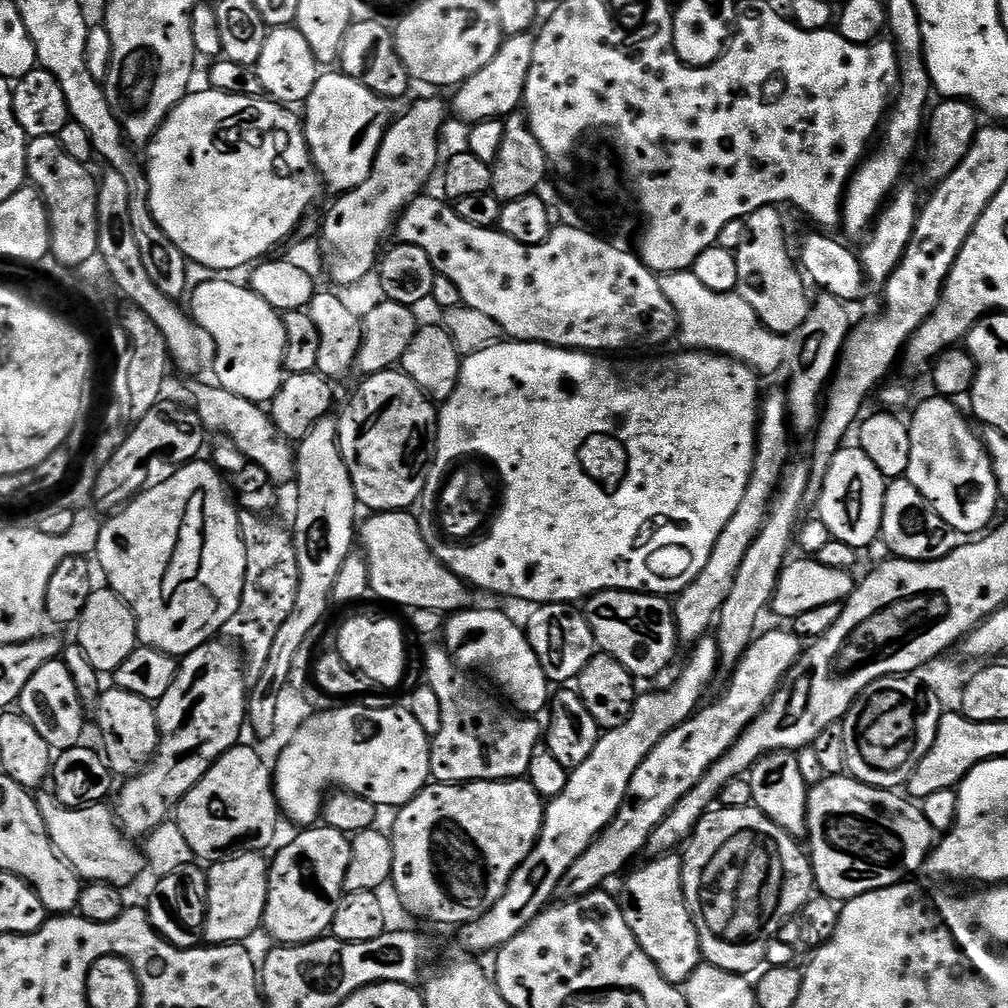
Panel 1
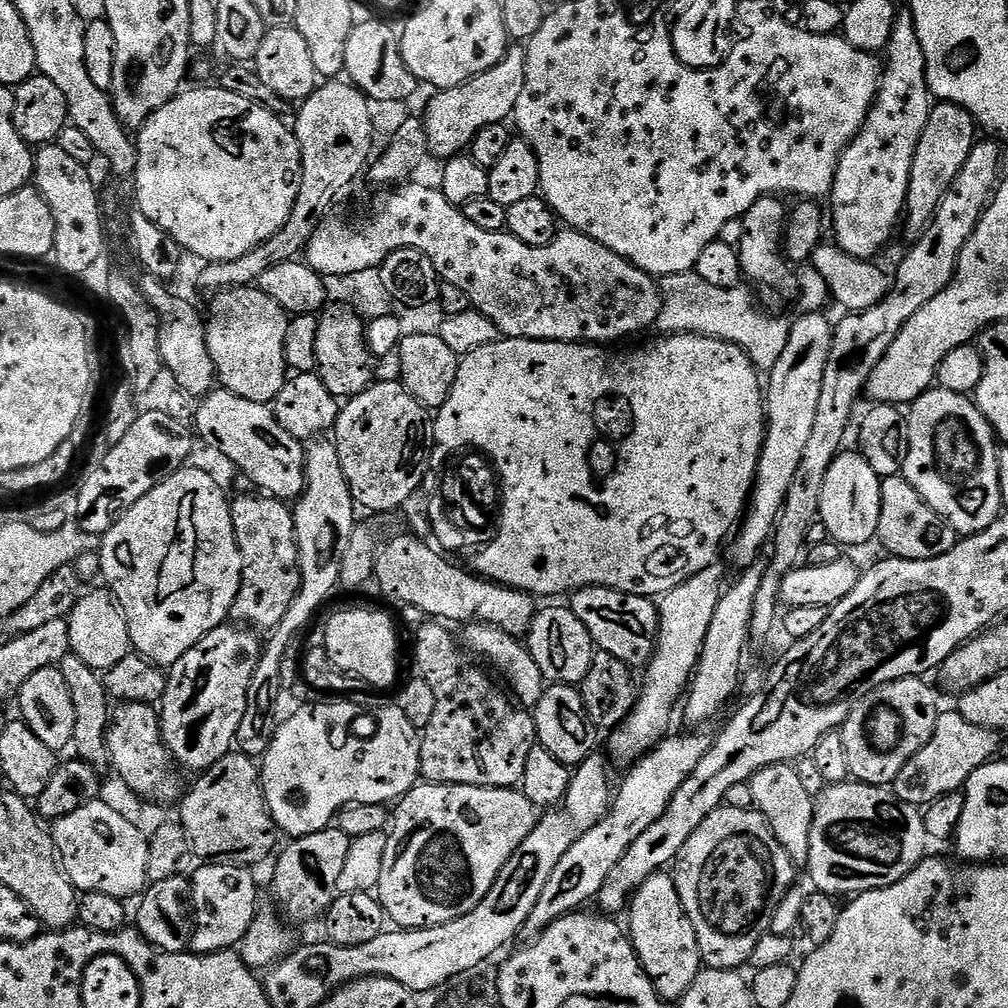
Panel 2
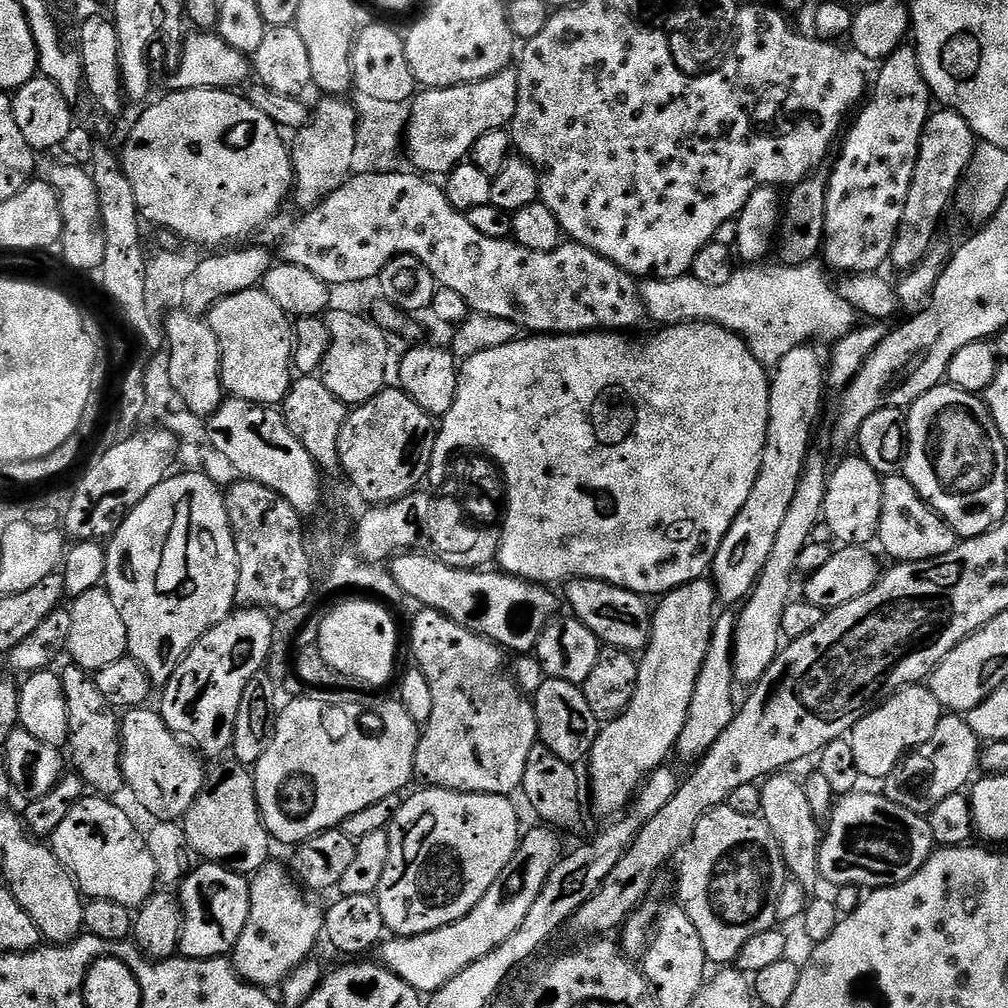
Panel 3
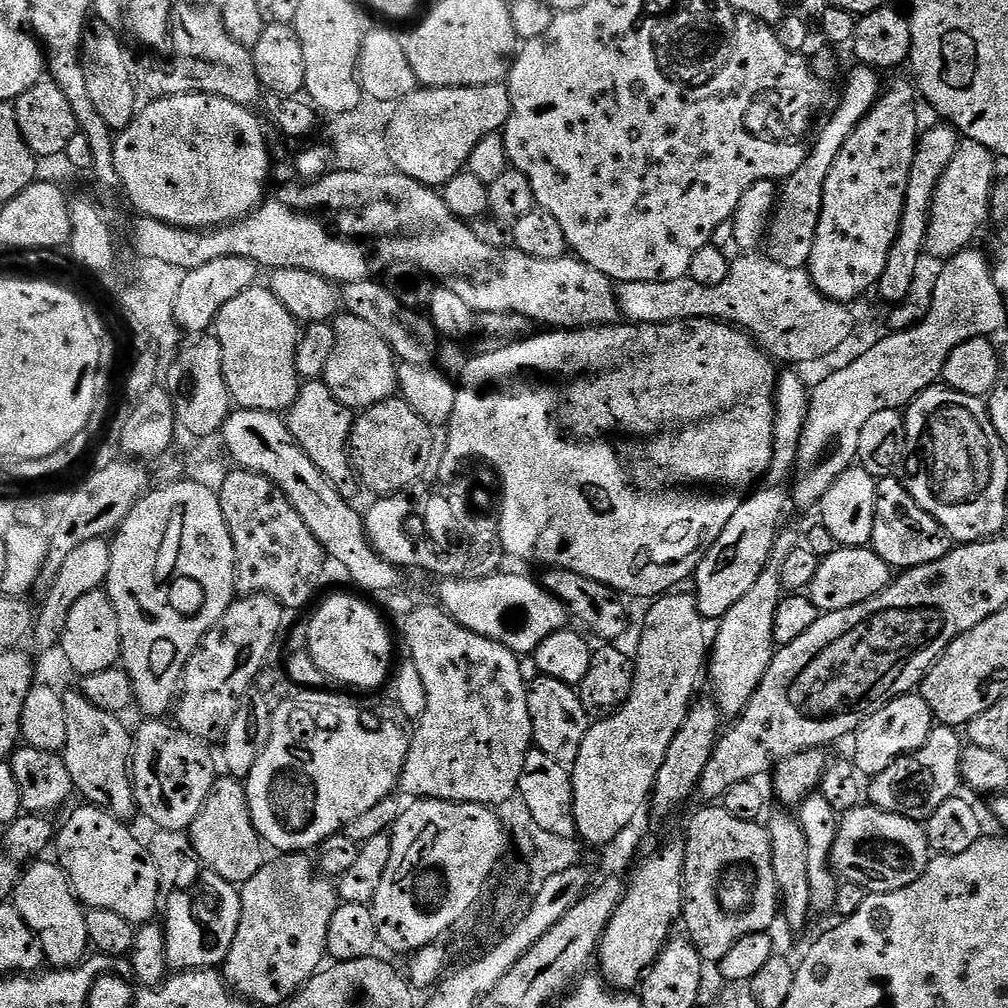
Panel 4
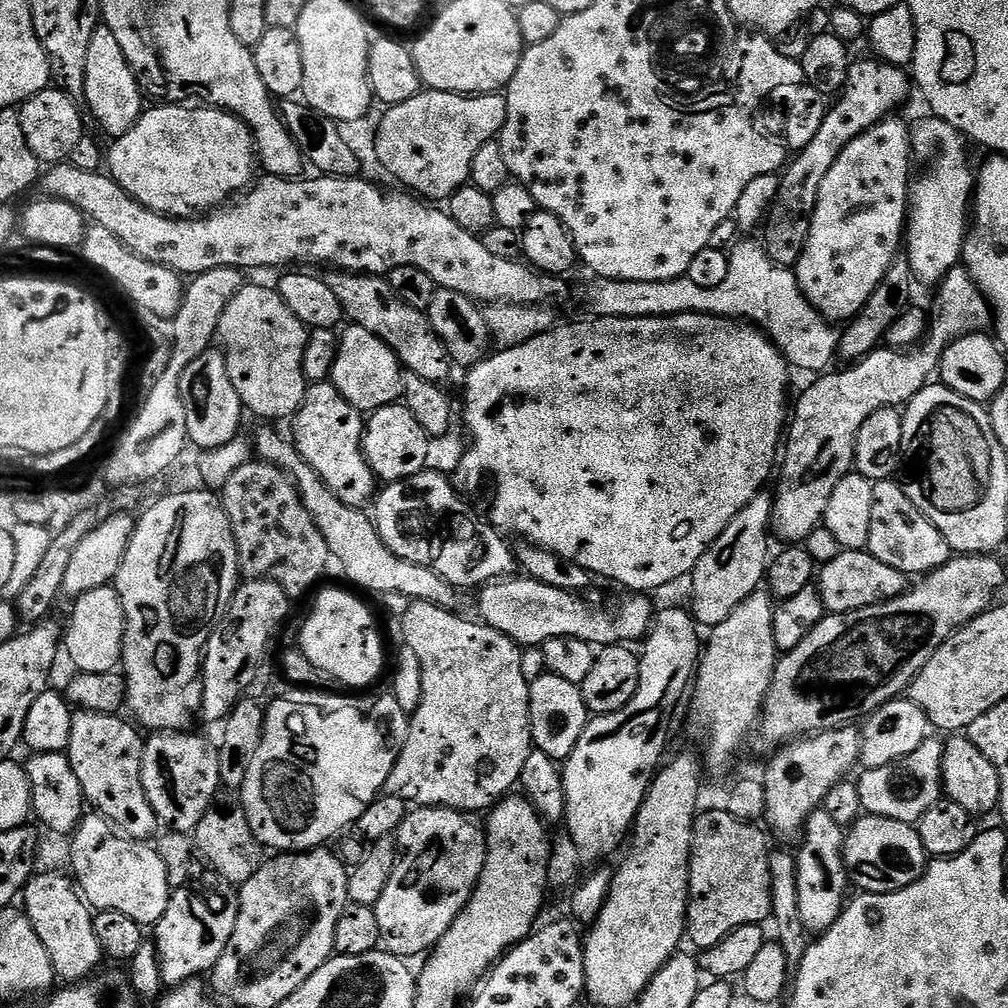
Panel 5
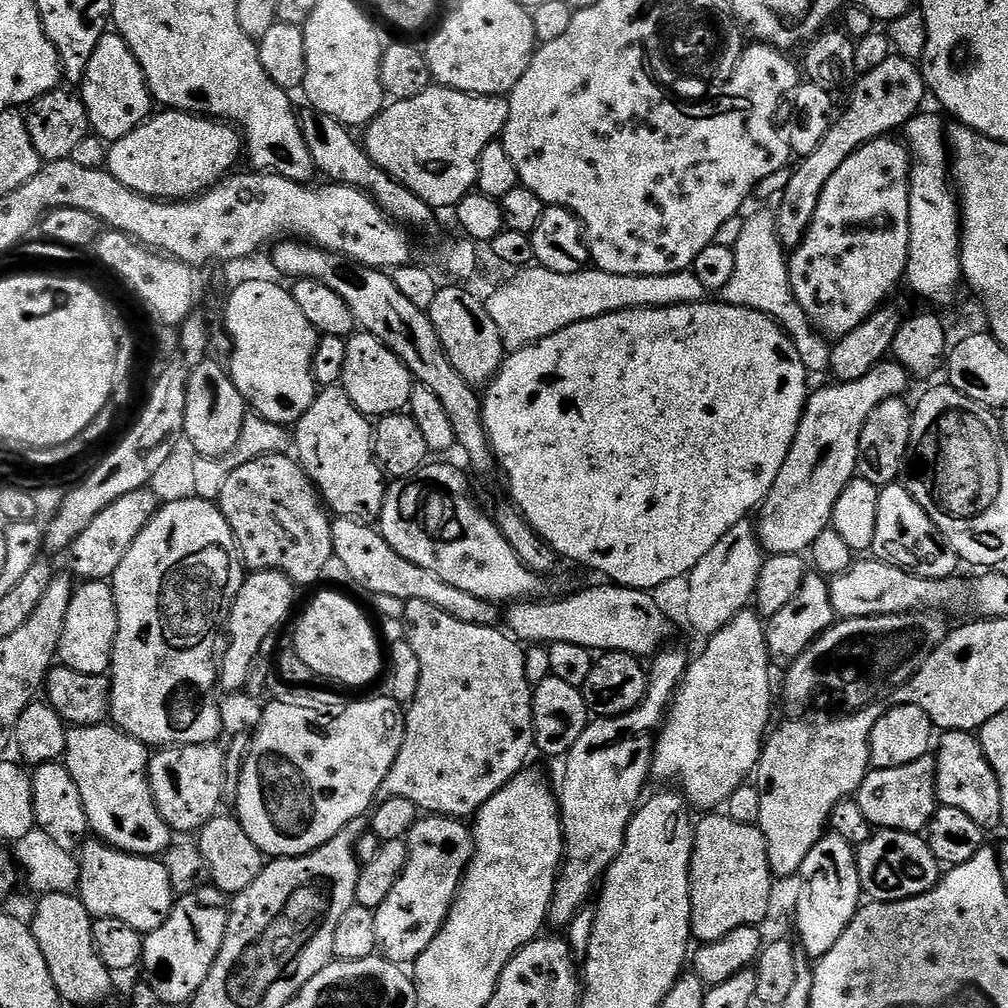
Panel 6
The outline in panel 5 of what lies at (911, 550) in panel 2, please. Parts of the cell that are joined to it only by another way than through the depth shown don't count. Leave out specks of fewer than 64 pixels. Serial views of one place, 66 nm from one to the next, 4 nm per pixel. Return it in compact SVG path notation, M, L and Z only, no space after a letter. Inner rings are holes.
M895 479L878 480L872 485L874 490L874 514L870 518L870 538L867 551L872 553L878 562L894 566L894 570L905 574L927 574L935 568L941 568L954 553L950 542L930 522L928 515L905 494L903 487Z

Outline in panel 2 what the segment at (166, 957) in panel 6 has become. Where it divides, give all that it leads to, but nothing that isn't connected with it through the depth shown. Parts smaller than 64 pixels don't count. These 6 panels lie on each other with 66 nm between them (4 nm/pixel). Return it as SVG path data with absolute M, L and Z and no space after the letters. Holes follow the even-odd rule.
M208 862L192 873L194 927L191 951L197 954L226 952L235 949L243 940L258 911L256 880L252 877L252 872L253 869L248 866Z

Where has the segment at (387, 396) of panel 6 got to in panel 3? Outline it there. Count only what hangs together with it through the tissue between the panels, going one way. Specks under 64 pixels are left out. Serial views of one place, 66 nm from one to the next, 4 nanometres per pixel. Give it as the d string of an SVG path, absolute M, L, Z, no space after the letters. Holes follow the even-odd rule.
M335 310L329 311L326 316L330 330L330 350L326 350L326 358L318 375L326 390L330 390L330 394L334 394L334 398L341 400L345 406L359 406L370 402L389 383L389 337L377 326L375 320L364 316L359 316L356 312Z

